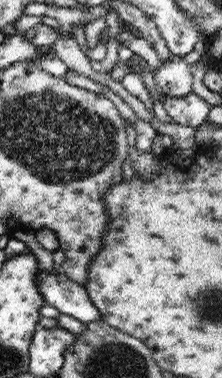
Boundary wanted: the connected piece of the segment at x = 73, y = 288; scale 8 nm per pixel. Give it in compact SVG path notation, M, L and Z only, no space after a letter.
M62 272L59 275L39 273L38 289L41 289L46 303L83 324L103 320L88 290Z

